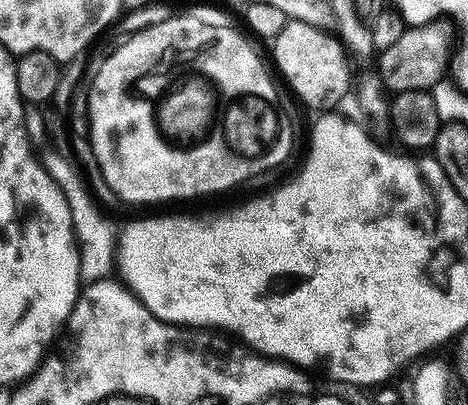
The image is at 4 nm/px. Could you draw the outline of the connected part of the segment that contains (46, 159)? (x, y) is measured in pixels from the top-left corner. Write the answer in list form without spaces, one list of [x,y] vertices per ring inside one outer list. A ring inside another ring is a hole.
[[[30,106],[25,109],[26,135],[30,138],[31,148],[37,150],[36,155],[42,161],[42,169],[53,178],[68,202],[68,210],[74,223],[74,239],[77,241],[79,250],[78,270],[79,273],[84,274],[87,281],[93,282],[103,275],[102,268],[113,269],[115,267],[116,228],[110,225],[109,218],[98,209],[99,201],[88,187],[83,173],[69,159],[66,161],[56,149],[40,148],[42,139],[46,136],[46,124],[42,121],[42,112],[43,109],[38,106]]]

